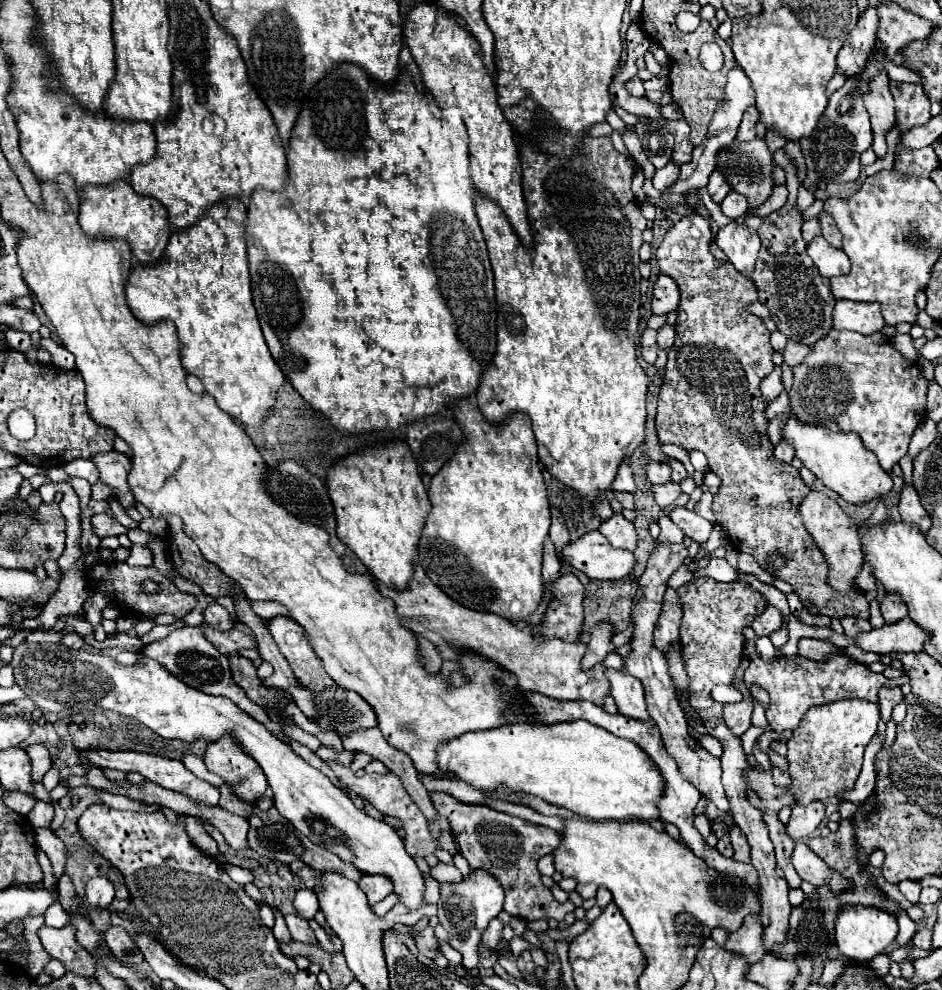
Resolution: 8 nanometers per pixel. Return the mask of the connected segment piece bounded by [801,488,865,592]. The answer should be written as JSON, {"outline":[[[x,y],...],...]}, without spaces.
{"outline":[[[815,488],[803,500],[801,516],[803,516],[803,522],[809,530],[809,534],[813,536],[813,540],[817,542],[817,546],[825,554],[825,560],[829,564],[831,586],[839,592],[849,592],[851,582],[855,580],[859,566],[863,564],[863,558],[865,558],[863,550],[861,550],[861,540],[859,540],[859,524],[853,522],[851,516],[833,498],[829,498],[827,494],[823,494]]]}

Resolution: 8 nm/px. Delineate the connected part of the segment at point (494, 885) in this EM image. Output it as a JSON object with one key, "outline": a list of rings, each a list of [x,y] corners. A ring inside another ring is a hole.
{"outline":[[[469,872],[469,876],[463,876],[461,882],[443,882],[439,892],[441,898],[437,902],[437,918],[451,934],[451,946],[463,954],[463,966],[477,968],[477,946],[481,942],[481,934],[489,920],[493,920],[503,910],[503,888],[489,872]]]}

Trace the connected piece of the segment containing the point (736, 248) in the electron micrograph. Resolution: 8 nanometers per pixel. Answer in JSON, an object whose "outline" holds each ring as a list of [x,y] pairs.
{"outline":[[[727,224],[719,228],[717,244],[725,252],[727,260],[745,276],[751,276],[755,270],[755,260],[761,248],[759,236],[755,230],[743,224]]]}

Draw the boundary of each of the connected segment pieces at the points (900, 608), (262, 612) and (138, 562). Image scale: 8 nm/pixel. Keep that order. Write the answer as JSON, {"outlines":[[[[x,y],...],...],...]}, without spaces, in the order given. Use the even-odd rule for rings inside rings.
{"outlines":[[[[885,592],[879,608],[881,608],[881,616],[885,618],[887,624],[891,624],[891,622],[901,620],[901,618],[907,616],[907,604],[901,600],[899,594],[889,594],[889,592]]],[[[259,601],[252,603],[253,611],[263,619],[271,619],[277,615],[287,615],[288,610],[278,602]]],[[[133,546],[131,548],[131,554],[129,554],[129,558],[125,562],[131,564],[131,566],[151,566],[153,564],[153,556],[151,556],[151,550],[149,548]]]]}

